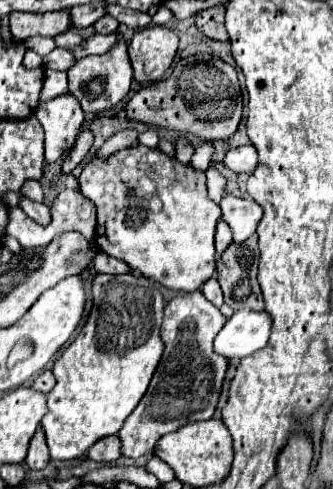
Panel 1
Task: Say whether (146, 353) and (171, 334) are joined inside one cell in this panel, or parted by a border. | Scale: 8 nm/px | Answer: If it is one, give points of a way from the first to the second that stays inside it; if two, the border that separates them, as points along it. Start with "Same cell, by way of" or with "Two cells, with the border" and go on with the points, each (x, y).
Two cells, with the border (120, 428), (122, 428), (128, 416), (132, 414), (134, 408), (144, 397), (154, 372), (162, 359), (165, 346), (161, 337), (161, 325), (165, 305)

